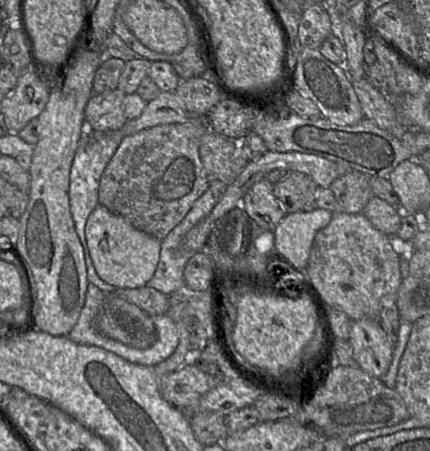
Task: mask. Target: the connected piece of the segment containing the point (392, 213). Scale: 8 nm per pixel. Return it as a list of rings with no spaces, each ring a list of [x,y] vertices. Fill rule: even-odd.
[[[372,196],[362,214],[380,232],[394,237],[401,225],[402,211],[385,200]]]

